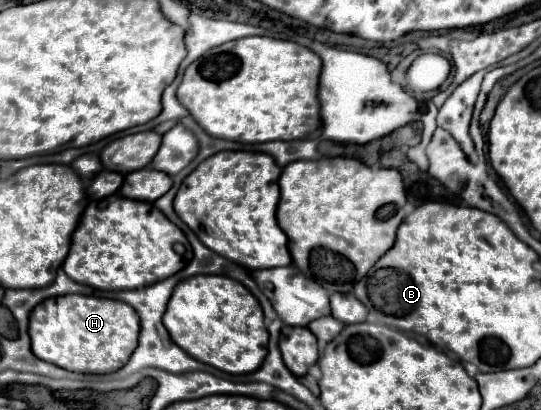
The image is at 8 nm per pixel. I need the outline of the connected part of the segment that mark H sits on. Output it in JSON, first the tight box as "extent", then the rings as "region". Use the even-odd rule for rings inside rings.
{"extent":[30,296,140,374],"region":[[[58,296],[40,302],[30,314],[32,352],[70,372],[110,374],[120,370],[138,346],[140,318],[132,306],[98,296]]]}

